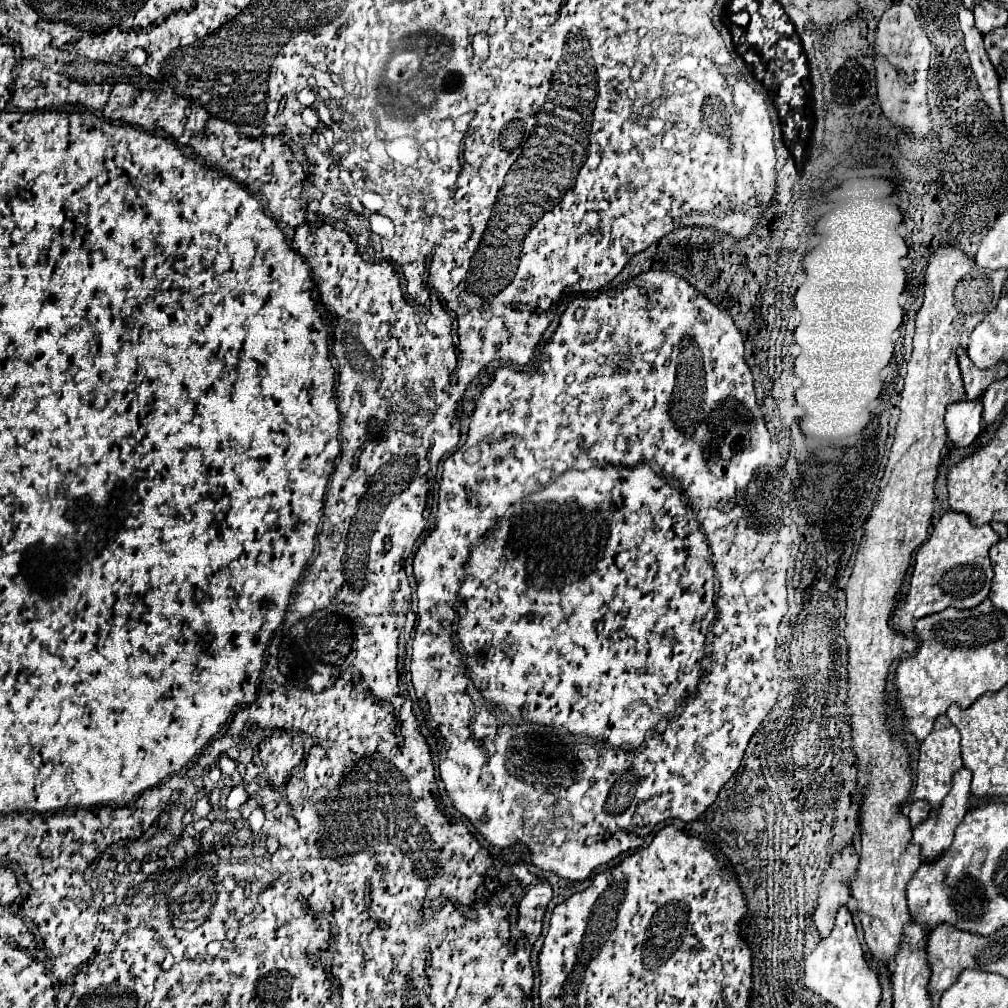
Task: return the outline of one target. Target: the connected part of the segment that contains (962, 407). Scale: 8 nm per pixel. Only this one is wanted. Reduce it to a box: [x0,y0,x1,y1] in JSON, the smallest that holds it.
[945,398,983,446]

